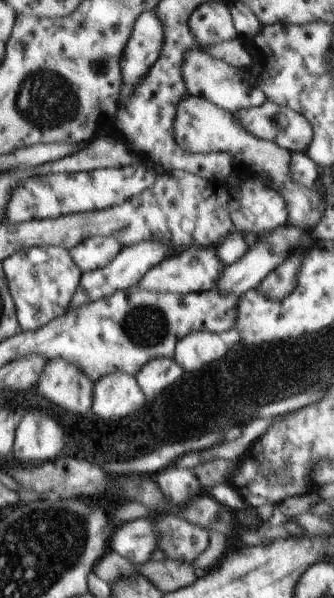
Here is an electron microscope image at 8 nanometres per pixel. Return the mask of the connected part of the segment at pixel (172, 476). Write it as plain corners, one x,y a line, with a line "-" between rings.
165,468
161,474
157,474
155,482
163,496
173,502
173,506
181,506
191,500
191,497
203,492
191,469

